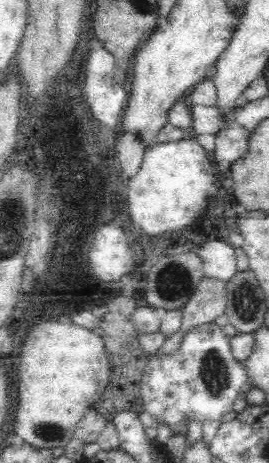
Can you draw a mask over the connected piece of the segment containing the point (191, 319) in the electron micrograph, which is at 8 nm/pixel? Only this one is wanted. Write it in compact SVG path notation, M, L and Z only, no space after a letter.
M205 277L191 294L189 300L180 308L182 323L180 329L170 334L159 354L172 354L181 346L187 332L203 324L215 323L226 309L226 282Z

